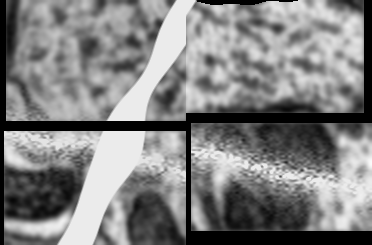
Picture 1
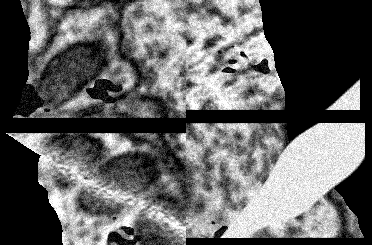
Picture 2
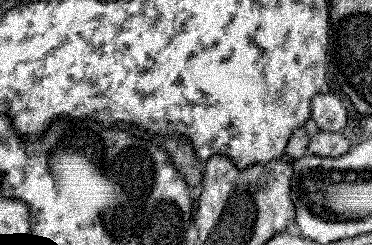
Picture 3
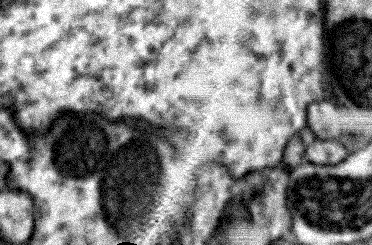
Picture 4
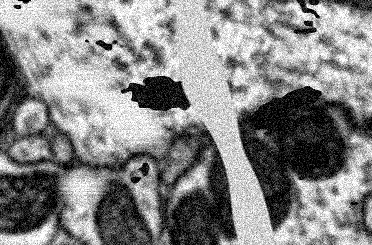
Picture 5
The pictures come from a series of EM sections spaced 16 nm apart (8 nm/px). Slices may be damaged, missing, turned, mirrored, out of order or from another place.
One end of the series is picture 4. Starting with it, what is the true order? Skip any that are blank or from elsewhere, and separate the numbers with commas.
4, 3, 2, 5, 1

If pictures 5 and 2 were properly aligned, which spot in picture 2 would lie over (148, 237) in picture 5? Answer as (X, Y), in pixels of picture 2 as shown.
(60, 100)

